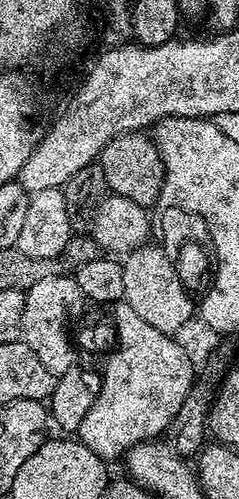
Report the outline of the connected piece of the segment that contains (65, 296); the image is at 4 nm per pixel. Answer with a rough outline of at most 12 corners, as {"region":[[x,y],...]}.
{"region":[[75,277],[24,294],[20,332],[45,368],[77,365],[72,321],[86,307]]}

